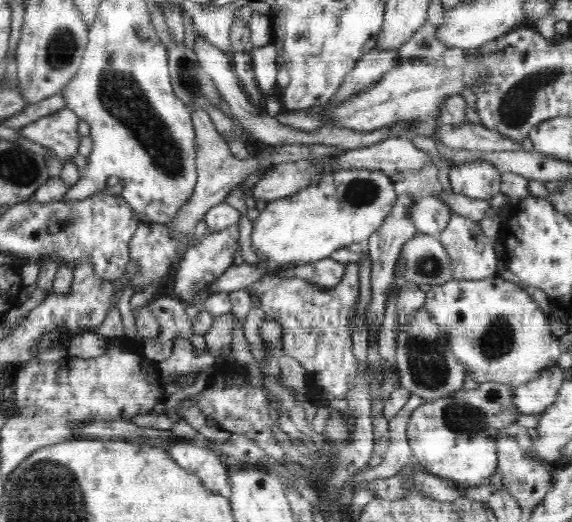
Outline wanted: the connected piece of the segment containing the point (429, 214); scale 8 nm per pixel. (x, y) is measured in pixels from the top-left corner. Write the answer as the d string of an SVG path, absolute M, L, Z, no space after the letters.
M427 196L414 201L409 218L413 220L418 232L439 237L452 214L453 210L441 198Z

